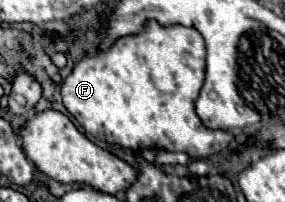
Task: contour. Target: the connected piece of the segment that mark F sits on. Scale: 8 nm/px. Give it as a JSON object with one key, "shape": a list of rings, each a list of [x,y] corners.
{"shape":[[[150,21],[148,27],[130,37],[118,39],[106,53],[90,55],[74,65],[72,73],[62,83],[62,101],[68,113],[82,125],[86,135],[94,135],[106,143],[118,143],[122,147],[142,151],[142,149],[166,149],[188,153],[192,161],[208,159],[210,155],[222,151],[232,141],[232,135],[222,129],[206,129],[194,111],[194,101],[200,93],[204,81],[206,49],[204,39],[194,27],[162,27]]]}

